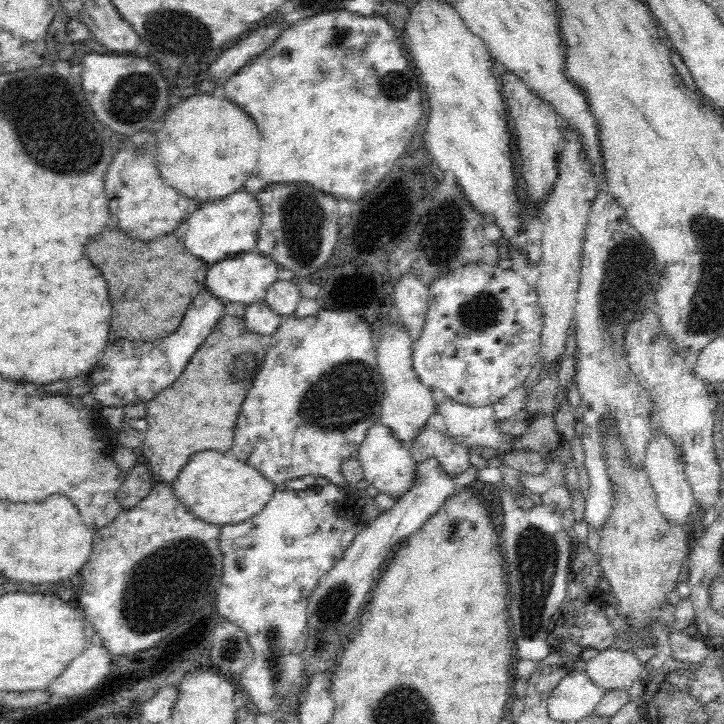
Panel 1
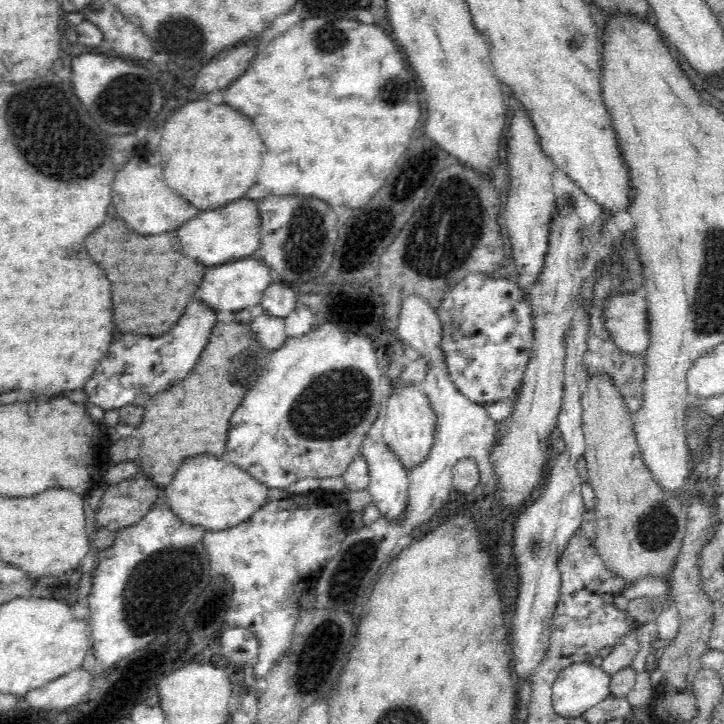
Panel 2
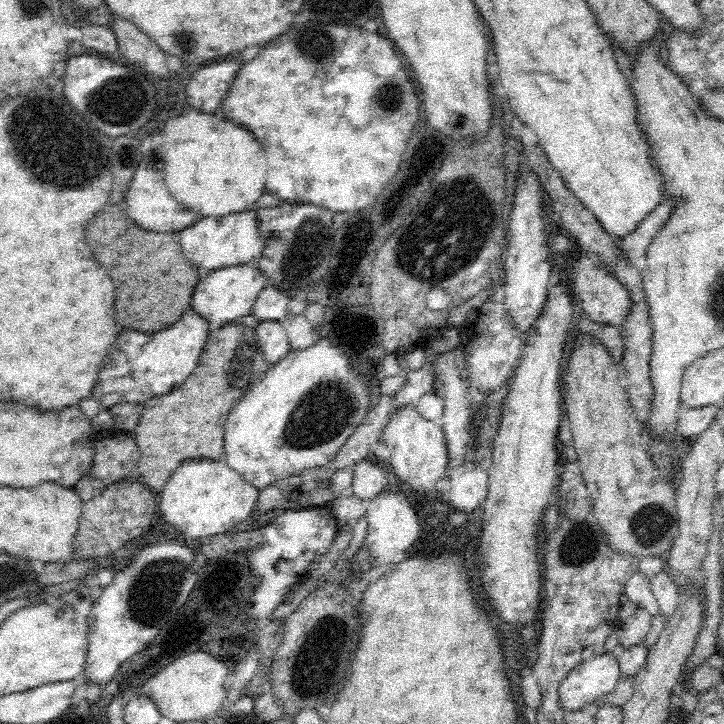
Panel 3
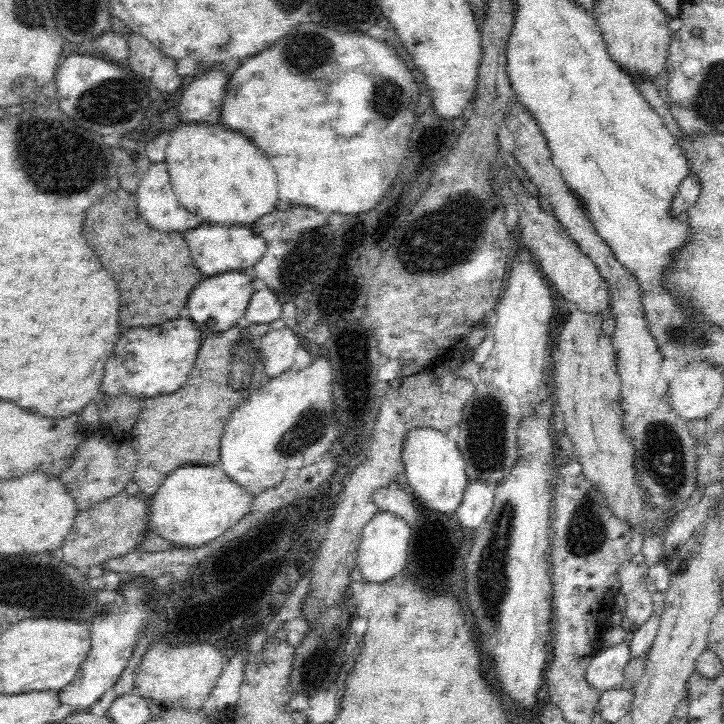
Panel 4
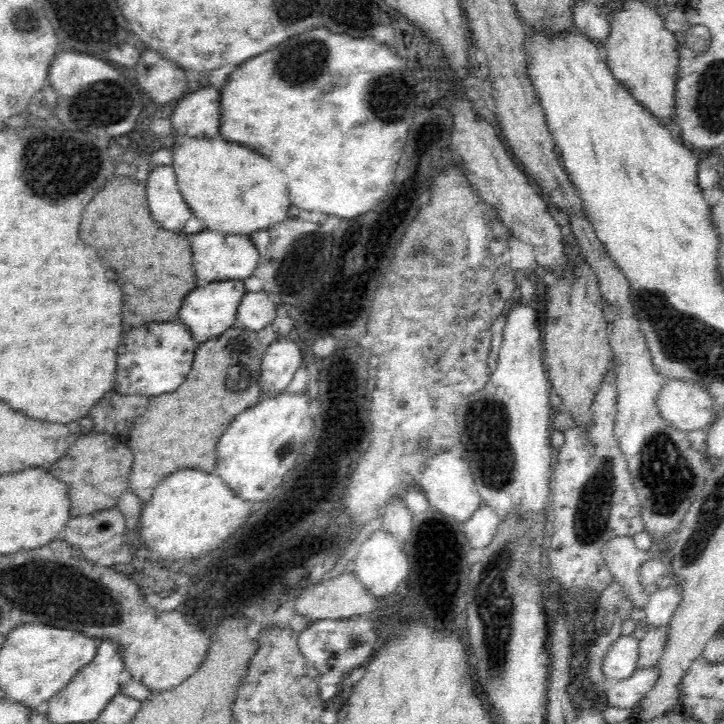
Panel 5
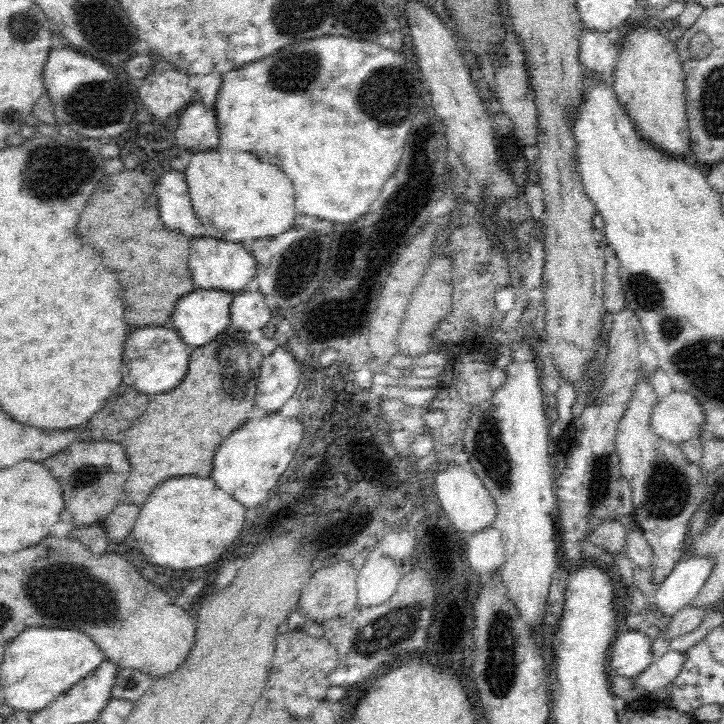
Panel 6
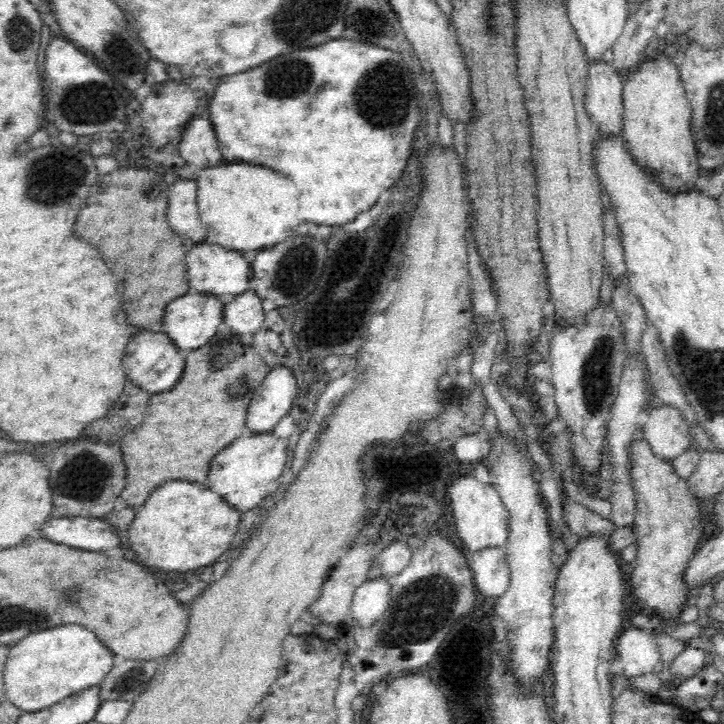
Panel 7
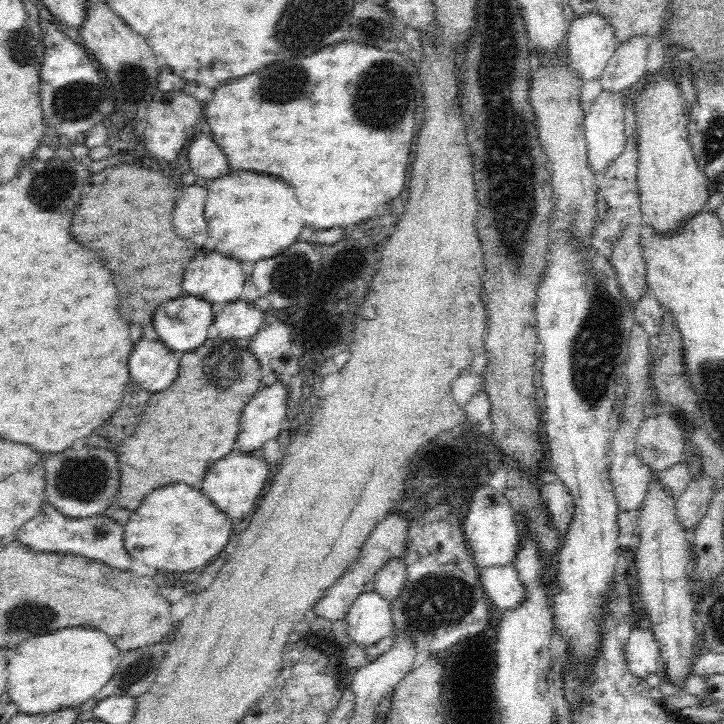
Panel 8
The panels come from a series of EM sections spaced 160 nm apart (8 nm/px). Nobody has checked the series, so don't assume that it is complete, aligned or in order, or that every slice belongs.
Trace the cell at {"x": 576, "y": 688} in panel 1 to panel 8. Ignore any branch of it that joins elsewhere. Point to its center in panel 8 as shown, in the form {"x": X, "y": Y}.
{"x": 642, "y": 653}

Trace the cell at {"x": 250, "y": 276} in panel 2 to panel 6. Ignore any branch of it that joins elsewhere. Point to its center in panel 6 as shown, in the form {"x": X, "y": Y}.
{"x": 200, "y": 316}

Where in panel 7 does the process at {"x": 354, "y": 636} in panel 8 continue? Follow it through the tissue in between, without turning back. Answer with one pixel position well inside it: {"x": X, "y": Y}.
{"x": 370, "y": 603}

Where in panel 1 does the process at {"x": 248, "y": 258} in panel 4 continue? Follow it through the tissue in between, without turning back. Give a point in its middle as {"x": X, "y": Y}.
{"x": 217, "y": 232}

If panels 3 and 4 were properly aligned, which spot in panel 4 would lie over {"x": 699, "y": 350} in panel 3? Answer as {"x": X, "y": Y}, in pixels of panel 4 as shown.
{"x": 699, "y": 350}

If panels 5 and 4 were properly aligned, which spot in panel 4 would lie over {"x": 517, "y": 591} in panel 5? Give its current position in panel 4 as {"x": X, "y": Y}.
{"x": 517, "y": 591}

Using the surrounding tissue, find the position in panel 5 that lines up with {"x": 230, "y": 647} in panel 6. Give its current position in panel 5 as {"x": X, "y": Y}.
{"x": 230, "y": 647}

